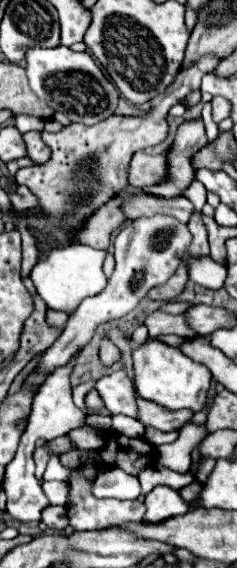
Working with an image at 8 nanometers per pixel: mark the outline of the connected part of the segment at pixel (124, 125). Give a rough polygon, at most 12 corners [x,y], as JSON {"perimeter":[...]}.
{"perimeter":[[200,60],[144,116],[42,132],[52,156],[16,182],[38,242],[64,248],[128,186],[138,150],[220,60]]}

